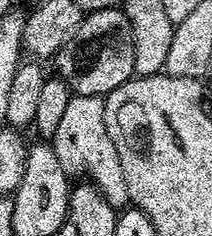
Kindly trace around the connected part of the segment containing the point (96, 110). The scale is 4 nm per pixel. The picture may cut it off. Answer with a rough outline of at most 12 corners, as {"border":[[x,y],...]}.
{"border":[[70,95],[51,143],[69,177],[129,204],[102,97]]}

